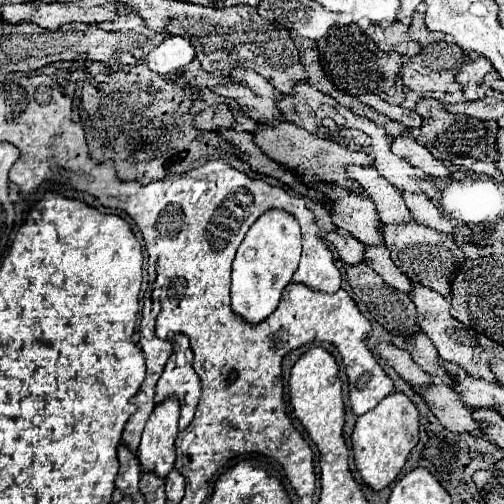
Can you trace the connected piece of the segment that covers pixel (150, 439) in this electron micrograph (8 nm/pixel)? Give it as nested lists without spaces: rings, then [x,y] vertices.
[[[167,398],[163,404],[155,406],[151,418],[141,436],[139,462],[143,472],[153,472],[167,478],[175,466],[175,438],[177,438],[179,404]]]

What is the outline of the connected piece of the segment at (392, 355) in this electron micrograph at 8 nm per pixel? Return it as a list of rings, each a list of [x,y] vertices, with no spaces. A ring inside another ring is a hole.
[[[379,342],[377,344],[377,354],[405,380],[409,382],[413,388],[421,388],[421,386],[429,386],[433,380],[427,372],[423,372],[415,362],[413,358],[409,356],[409,352],[393,346],[393,344],[387,344],[387,342]]]

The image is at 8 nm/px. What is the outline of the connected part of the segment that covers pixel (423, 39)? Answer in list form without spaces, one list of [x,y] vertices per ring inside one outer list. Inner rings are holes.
[[[415,12],[413,18],[411,18],[411,24],[409,24],[409,36],[411,40],[419,42],[419,44],[429,44],[429,42],[439,42],[443,40],[443,34],[441,32],[431,32],[425,28],[425,22],[423,22],[423,12]]]

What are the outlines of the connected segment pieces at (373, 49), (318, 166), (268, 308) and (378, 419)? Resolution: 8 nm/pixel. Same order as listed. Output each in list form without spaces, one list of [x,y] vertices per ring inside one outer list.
[[[357,24],[333,28],[329,34],[329,40],[317,40],[315,46],[317,46],[317,50],[321,50],[319,62],[321,62],[327,78],[335,84],[335,88],[339,88],[351,96],[373,92],[373,94],[385,98],[387,102],[397,104],[395,84],[399,84],[399,88],[401,88],[399,72],[401,72],[403,60],[407,56],[401,56],[401,52],[381,50],[373,40],[369,40],[369,34],[365,30],[361,30]]]
[[[257,122],[257,130],[253,132],[253,140],[255,144],[269,156],[273,158],[275,162],[287,166],[287,168],[293,168],[295,172],[307,176],[307,178],[313,178],[317,182],[325,182],[325,184],[333,184],[333,186],[341,186],[341,188],[349,188],[353,192],[363,192],[361,186],[355,182],[355,180],[349,180],[347,174],[345,174],[345,166],[347,164],[357,164],[357,166],[371,166],[373,160],[371,156],[363,154],[363,152],[357,152],[357,150],[349,150],[345,146],[341,146],[339,142],[335,140],[323,140],[323,138],[317,138],[309,132],[305,132],[303,128],[297,128],[295,124],[291,122],[275,122],[275,124],[259,124]]]
[[[265,212],[247,232],[233,260],[231,282],[231,308],[249,324],[259,324],[275,312],[283,288],[291,282],[301,256],[301,230],[297,220],[283,212]]]
[[[401,392],[383,398],[371,412],[357,418],[351,444],[357,472],[371,490],[387,488],[403,470],[409,452],[419,442],[419,412],[417,406]]]

